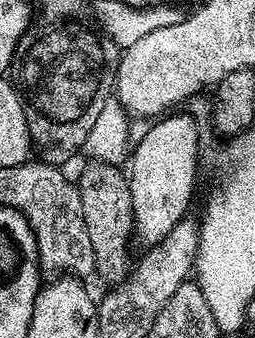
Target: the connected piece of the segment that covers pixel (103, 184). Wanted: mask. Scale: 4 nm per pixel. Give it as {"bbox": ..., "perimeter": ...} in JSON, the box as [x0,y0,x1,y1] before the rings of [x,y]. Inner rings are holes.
{"bbox":[76,161,135,285],"perimeter":[[[97,161],[87,162],[76,184],[82,197],[82,217],[86,233],[93,246],[97,276],[115,285],[124,281],[131,272],[130,241],[135,232],[133,221],[133,198],[125,172],[117,165]]]}

